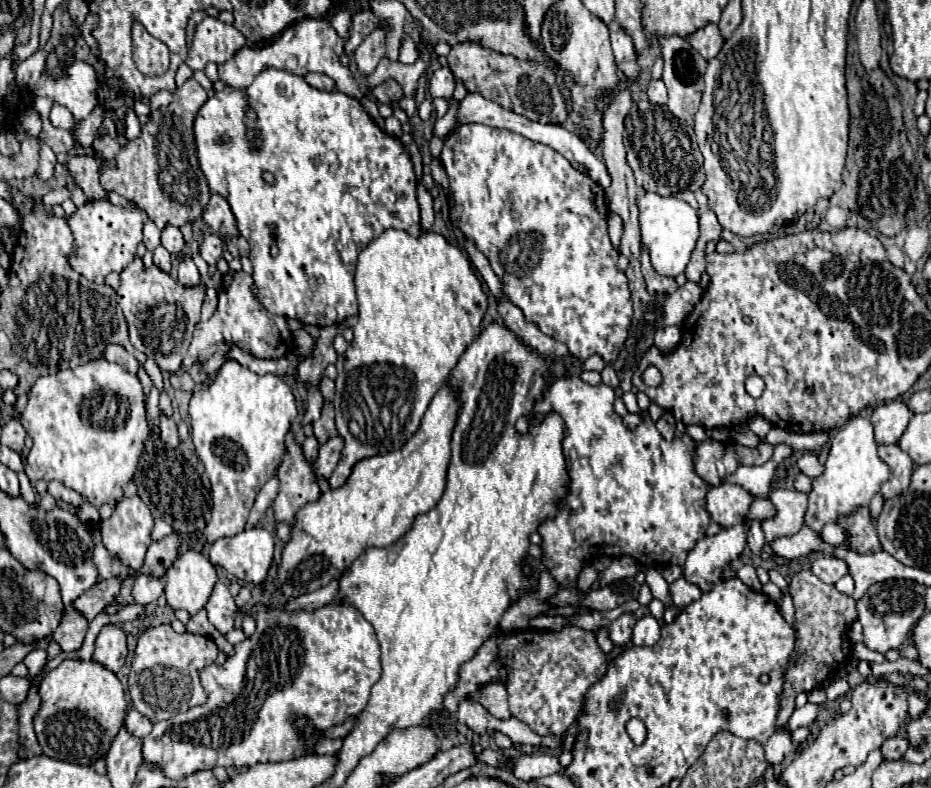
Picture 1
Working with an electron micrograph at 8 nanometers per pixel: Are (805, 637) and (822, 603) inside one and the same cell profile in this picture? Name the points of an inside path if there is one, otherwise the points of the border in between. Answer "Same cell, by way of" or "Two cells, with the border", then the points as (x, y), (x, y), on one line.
Same cell, by way of (812, 621)

